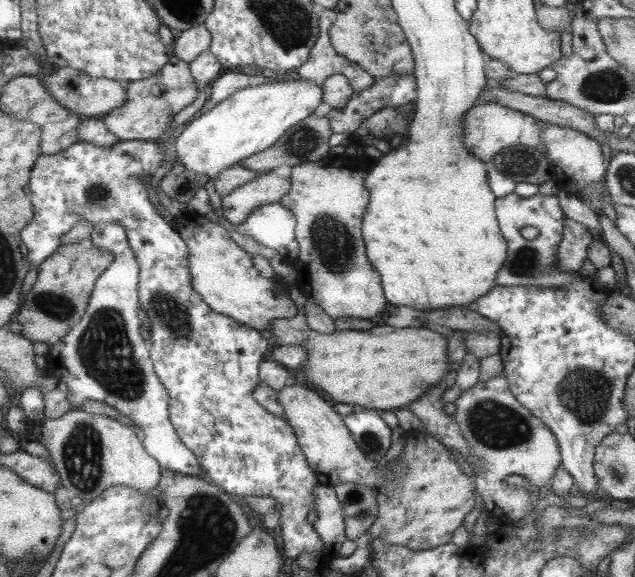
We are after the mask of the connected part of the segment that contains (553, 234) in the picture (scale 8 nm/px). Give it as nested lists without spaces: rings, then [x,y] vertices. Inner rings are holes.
[[[515,192],[505,197],[496,198],[496,215],[500,221],[500,229],[508,240],[508,259],[501,271],[497,272],[496,286],[541,286],[542,288],[567,288],[578,273],[567,273],[555,269],[555,256],[559,252],[563,229],[563,209],[557,195],[545,195],[539,192],[531,197],[521,197]],[[532,225],[539,229],[539,235],[527,240],[521,235],[521,229]]]

